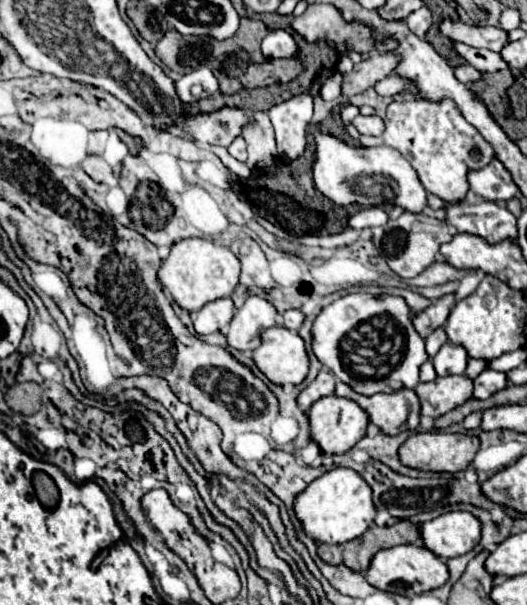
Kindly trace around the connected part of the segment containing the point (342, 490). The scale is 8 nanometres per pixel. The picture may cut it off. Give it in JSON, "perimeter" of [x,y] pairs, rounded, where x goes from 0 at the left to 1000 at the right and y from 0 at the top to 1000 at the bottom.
{"perimeter":[[[638,772],[611,788],[596,792],[562,821],[562,851],[577,864],[584,888],[600,898],[657,898],[691,884],[713,858],[713,838],[706,828],[702,802],[672,775]]]}

